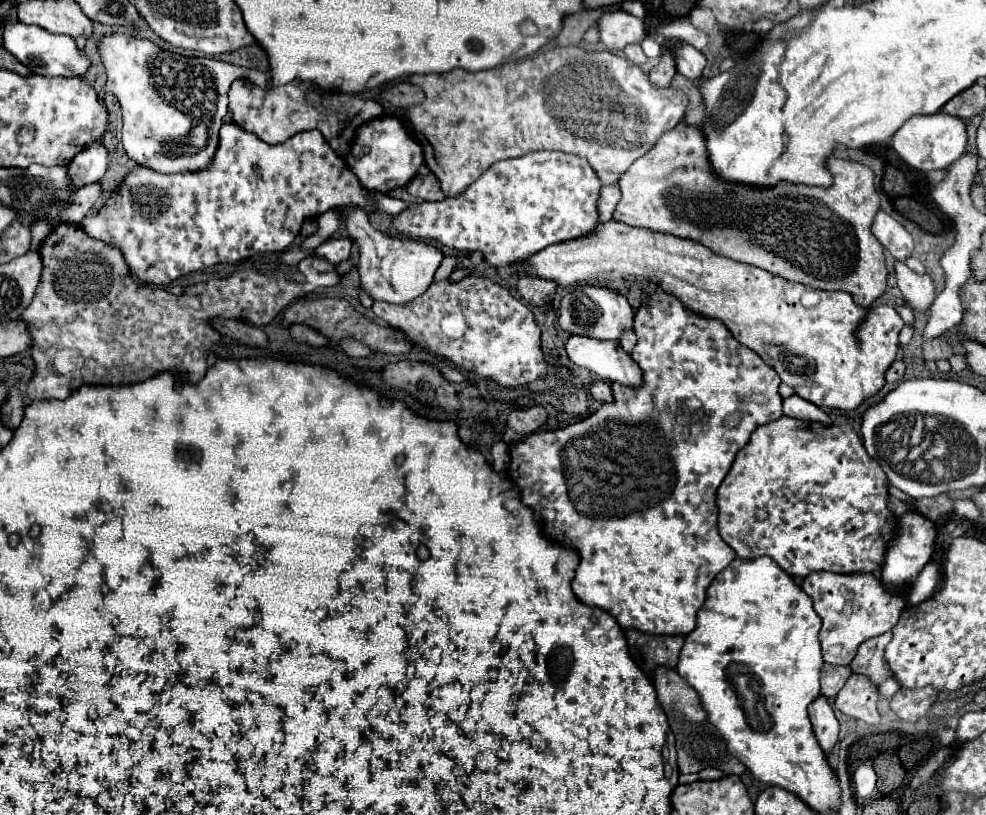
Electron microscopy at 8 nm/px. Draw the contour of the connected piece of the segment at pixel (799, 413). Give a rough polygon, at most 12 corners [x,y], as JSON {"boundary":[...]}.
{"boundary":[[796,393],[784,399],[784,415],[830,425],[830,417]]}

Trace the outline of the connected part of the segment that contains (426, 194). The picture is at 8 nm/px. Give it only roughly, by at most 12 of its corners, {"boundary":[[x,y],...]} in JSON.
{"boundary":[[418,175],[408,193],[422,201],[442,201],[436,175]]}

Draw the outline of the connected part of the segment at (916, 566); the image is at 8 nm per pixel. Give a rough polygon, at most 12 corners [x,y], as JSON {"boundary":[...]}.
{"boundary":[[898,517],[882,565],[884,585],[912,585],[932,557],[934,523]]}

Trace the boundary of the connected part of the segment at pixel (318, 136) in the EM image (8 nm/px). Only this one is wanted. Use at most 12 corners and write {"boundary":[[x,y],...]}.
{"boundary":[[224,123],[208,171],[136,167],[82,229],[148,285],[372,211],[320,131]]}

